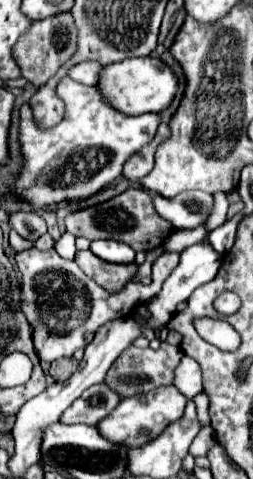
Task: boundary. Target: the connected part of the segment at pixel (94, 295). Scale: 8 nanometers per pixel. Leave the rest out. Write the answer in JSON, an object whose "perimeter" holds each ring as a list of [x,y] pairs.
{"perimeter":[[[22,250],[16,254],[16,264],[22,274],[22,310],[34,330],[34,348],[40,360],[54,362],[68,358],[76,348],[84,346],[84,332],[96,332],[110,320],[128,318],[140,304],[146,304],[156,296],[176,268],[180,254],[160,254],[152,264],[152,282],[128,282],[120,292],[108,292],[100,288],[90,276],[86,276],[74,260],[64,260],[56,250]]]}

